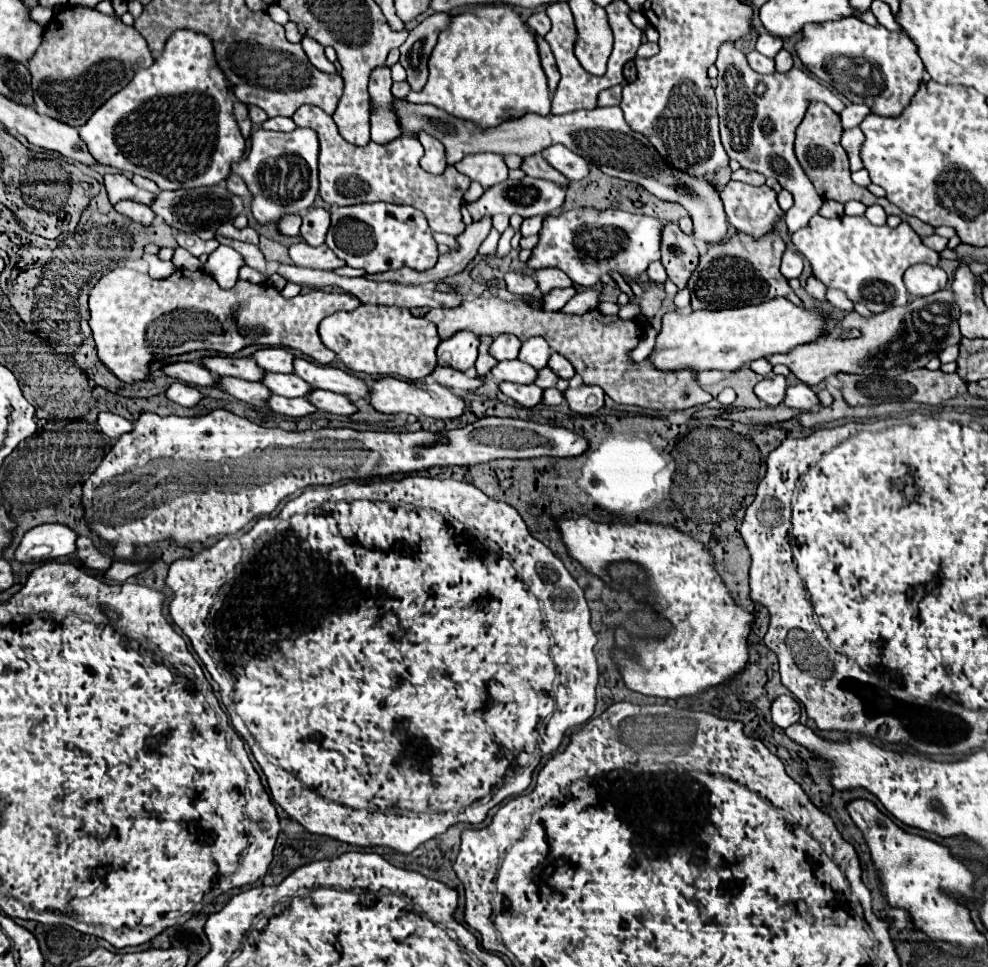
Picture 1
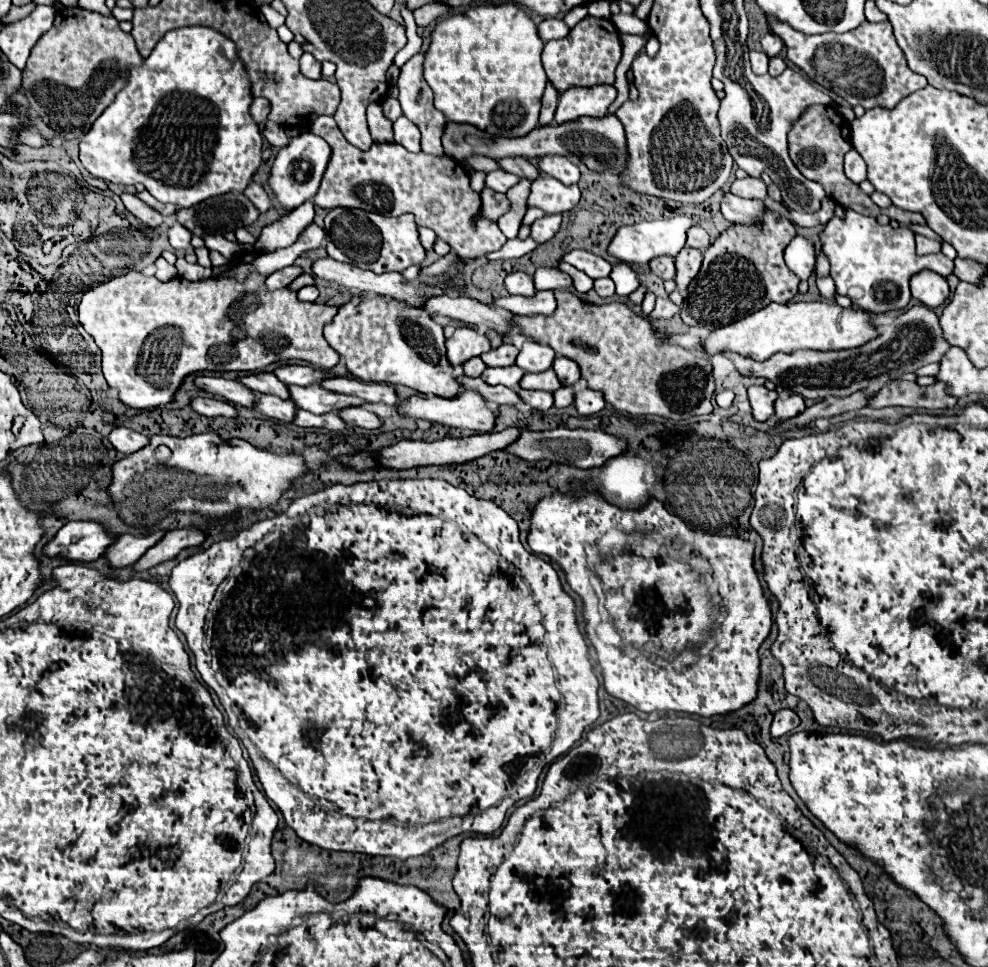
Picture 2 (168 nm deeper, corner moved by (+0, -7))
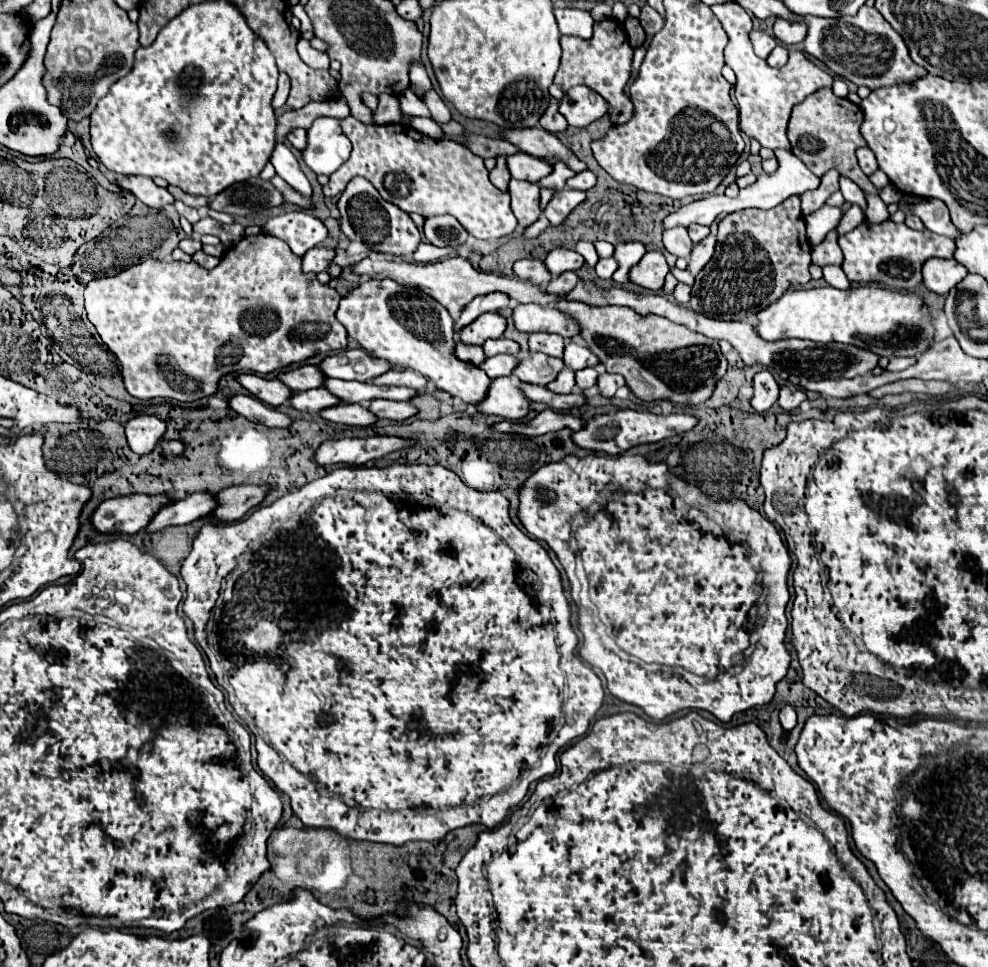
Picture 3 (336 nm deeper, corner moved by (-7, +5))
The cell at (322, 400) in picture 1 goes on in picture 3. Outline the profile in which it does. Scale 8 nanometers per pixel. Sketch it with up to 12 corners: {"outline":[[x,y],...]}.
{"outline":[[371,400],[377,418],[403,422],[417,410],[409,402]]}

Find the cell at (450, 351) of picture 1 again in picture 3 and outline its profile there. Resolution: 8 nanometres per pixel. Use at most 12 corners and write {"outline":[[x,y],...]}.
{"outline":[[481,314],[459,330],[463,344],[483,344],[501,338],[505,318]]}

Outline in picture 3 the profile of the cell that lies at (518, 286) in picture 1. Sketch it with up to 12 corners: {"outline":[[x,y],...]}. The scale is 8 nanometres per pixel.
{"outline":[[517,260],[513,272],[531,284],[547,286],[551,274],[541,260]]}

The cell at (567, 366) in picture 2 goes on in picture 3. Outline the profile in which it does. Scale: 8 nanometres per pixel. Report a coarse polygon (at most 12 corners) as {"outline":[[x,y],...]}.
{"outline":[[565,346],[563,362],[571,370],[599,364],[589,348]]}

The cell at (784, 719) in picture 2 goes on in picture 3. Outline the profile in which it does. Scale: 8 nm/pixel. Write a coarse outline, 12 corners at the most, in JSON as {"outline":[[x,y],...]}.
{"outline":[[783,706],[779,720],[789,732],[797,724],[797,712],[793,706]]}

